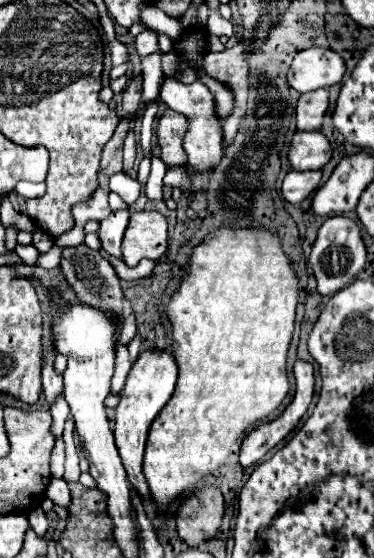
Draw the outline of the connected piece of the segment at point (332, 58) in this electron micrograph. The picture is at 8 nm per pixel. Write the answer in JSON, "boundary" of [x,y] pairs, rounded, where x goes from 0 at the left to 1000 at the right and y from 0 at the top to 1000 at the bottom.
{"boundary":[[[834,84],[802,91],[770,127],[770,149],[797,167],[824,167],[856,156],[882,156],[909,149],[925,116],[904,95],[888,88]]]}

